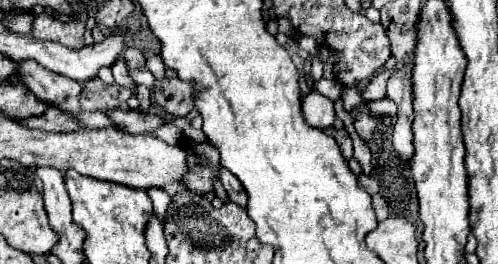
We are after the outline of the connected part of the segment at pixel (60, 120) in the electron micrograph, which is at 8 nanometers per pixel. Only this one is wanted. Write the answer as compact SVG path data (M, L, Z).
M48 108L40 116L32 116L28 120L22 120L20 124L26 124L26 128L40 128L46 132L72 132L78 130L78 124L72 116L66 112L60 112L58 108Z

